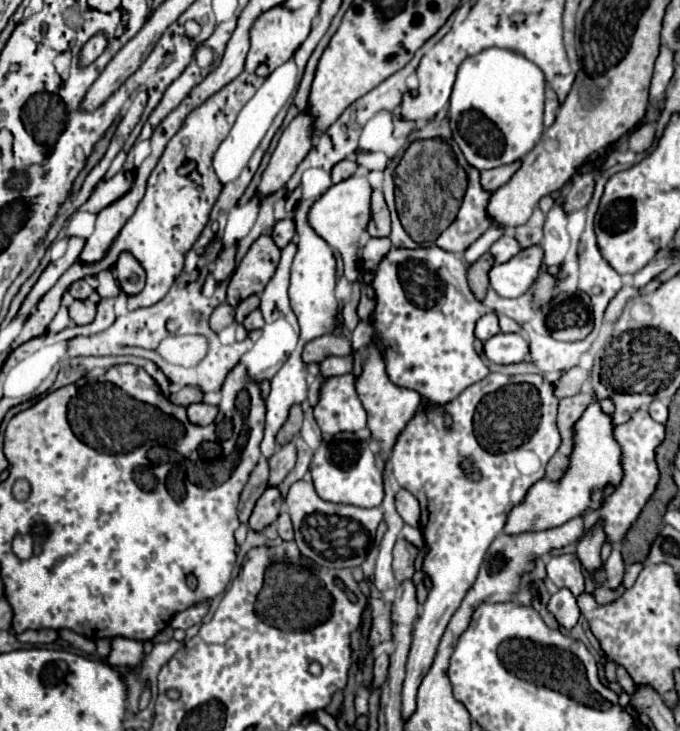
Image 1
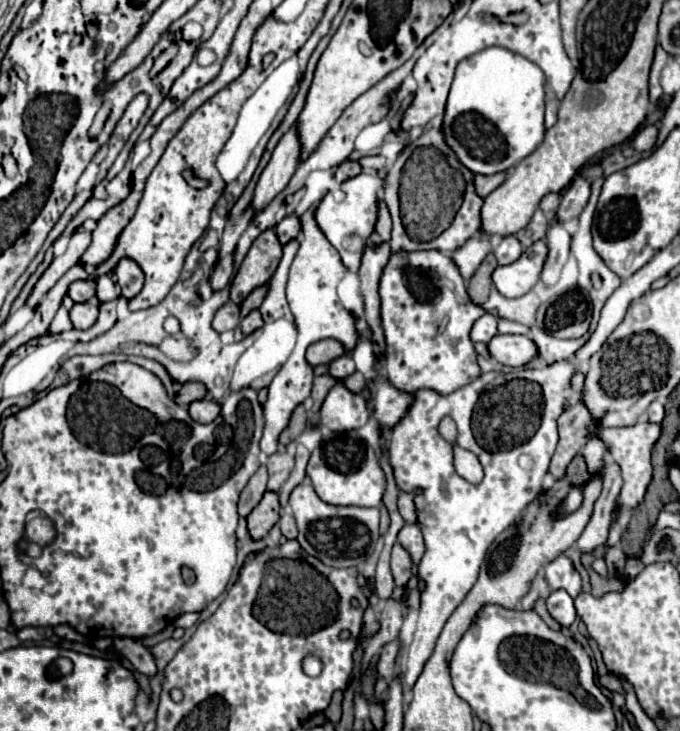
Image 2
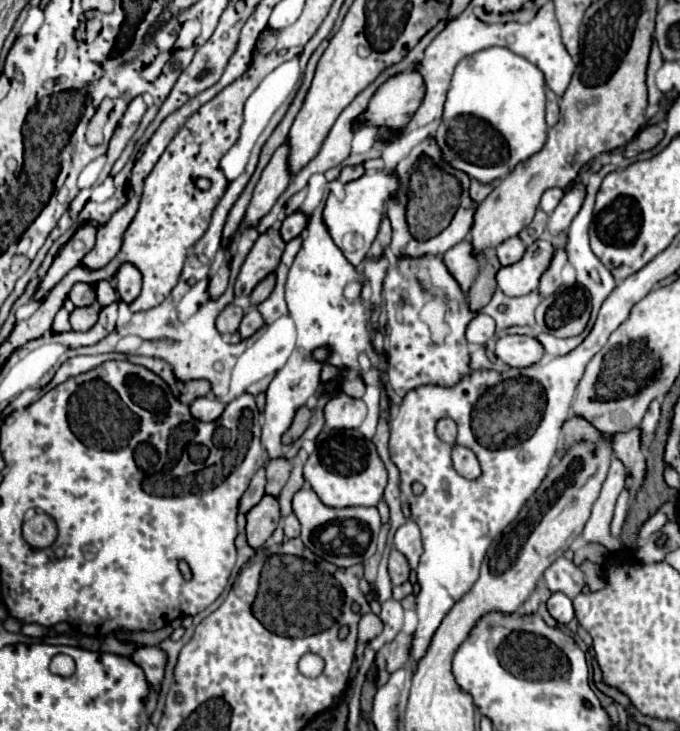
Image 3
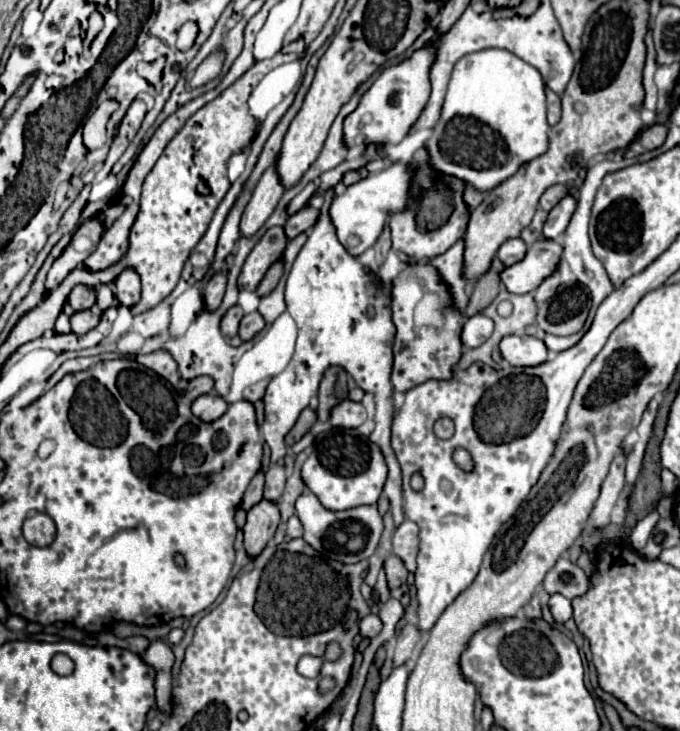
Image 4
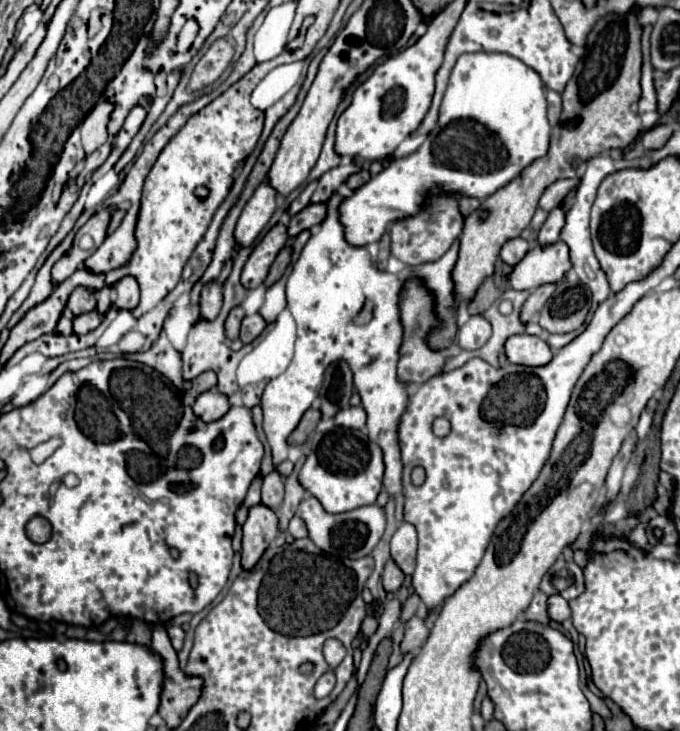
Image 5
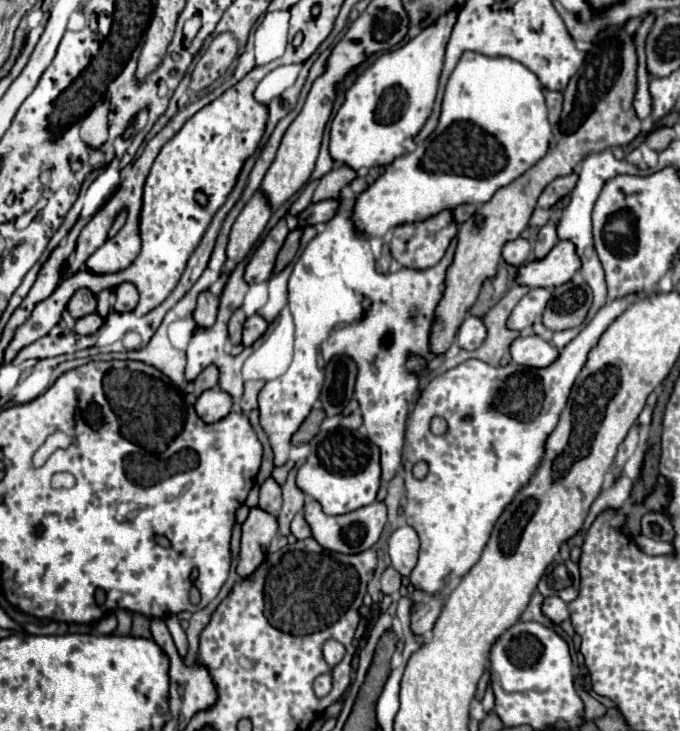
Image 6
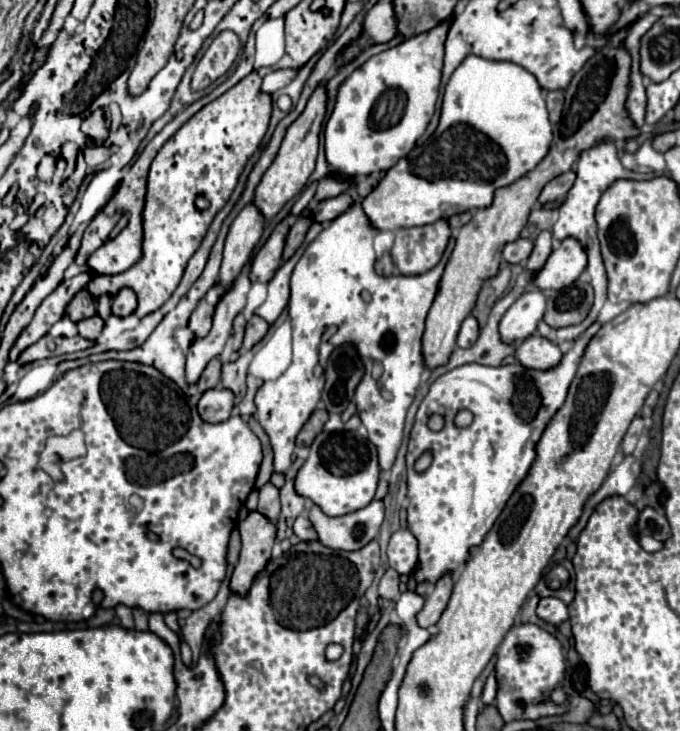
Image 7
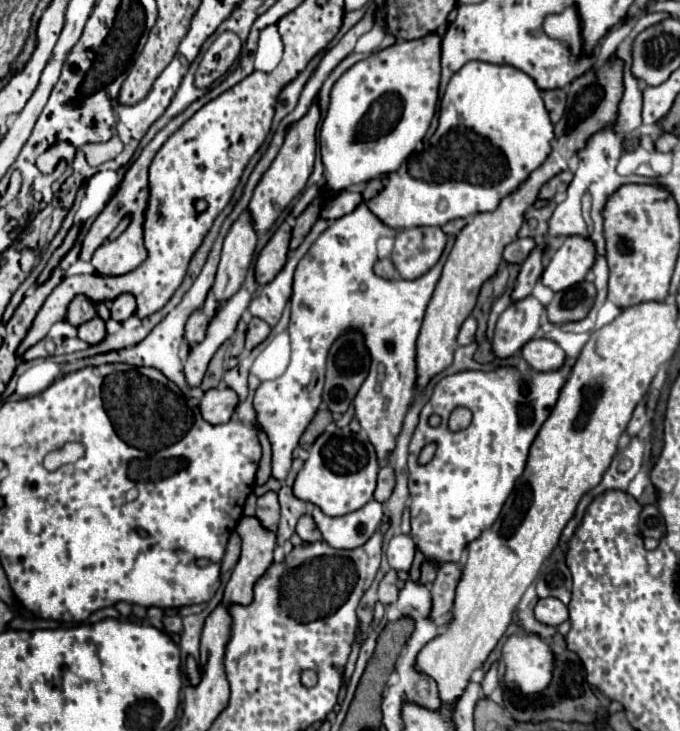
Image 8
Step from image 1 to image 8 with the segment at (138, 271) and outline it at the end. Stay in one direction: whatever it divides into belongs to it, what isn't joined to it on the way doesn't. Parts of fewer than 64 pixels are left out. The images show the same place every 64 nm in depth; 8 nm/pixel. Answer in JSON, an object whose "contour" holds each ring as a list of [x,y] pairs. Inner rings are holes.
{"contour":[[[122,294],[112,302],[112,320],[124,322],[136,312],[136,300],[132,294]]]}

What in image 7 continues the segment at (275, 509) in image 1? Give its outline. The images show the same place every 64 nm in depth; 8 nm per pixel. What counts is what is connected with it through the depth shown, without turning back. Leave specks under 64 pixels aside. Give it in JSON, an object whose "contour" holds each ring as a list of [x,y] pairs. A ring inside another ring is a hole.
{"contour":[[[250,512],[246,520],[237,524],[241,538],[240,560],[232,572],[230,592],[246,596],[252,580],[272,556],[272,546],[276,540],[276,526],[270,520],[264,520],[258,512]]]}

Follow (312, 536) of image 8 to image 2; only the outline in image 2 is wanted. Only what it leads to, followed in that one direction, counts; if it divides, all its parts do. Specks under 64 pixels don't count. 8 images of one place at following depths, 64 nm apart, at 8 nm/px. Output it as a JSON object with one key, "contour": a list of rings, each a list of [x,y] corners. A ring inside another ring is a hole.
{"contour":[[[286,508],[286,510],[282,510],[282,516],[280,516],[280,522],[278,522],[278,526],[280,526],[280,530],[282,530],[282,534],[290,540],[290,538],[296,538],[298,536],[298,528],[296,528],[296,520],[294,520],[294,516],[292,516],[292,512],[290,512],[290,508]]]}

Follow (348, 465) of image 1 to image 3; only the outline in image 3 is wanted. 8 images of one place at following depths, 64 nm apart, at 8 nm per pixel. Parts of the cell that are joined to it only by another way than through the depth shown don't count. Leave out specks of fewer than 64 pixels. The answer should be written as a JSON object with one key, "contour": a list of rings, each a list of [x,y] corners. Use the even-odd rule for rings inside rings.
{"contour":[[[332,434],[318,442],[304,464],[304,480],[310,482],[318,498],[330,508],[376,506],[386,488],[386,468],[372,440],[354,434]]]}

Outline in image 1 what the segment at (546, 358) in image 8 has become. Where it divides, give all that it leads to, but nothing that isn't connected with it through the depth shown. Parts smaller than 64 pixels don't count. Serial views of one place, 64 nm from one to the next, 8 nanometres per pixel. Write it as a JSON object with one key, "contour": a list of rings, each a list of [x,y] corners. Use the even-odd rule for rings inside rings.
{"contour":[[[496,334],[490,340],[484,342],[486,358],[490,358],[496,364],[518,364],[522,362],[528,352],[528,340],[522,338],[522,334]]]}

